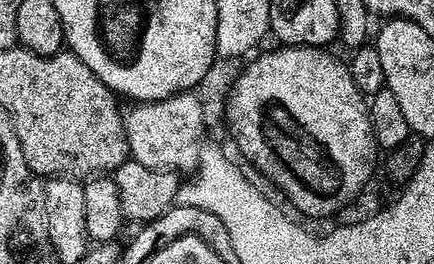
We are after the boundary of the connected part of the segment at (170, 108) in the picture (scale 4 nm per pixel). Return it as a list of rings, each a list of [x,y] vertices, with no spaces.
[[[194,91],[179,92],[164,100],[139,102],[125,116],[128,153],[141,166],[160,170],[178,170],[187,174],[199,163],[199,151],[203,148],[203,104]]]

